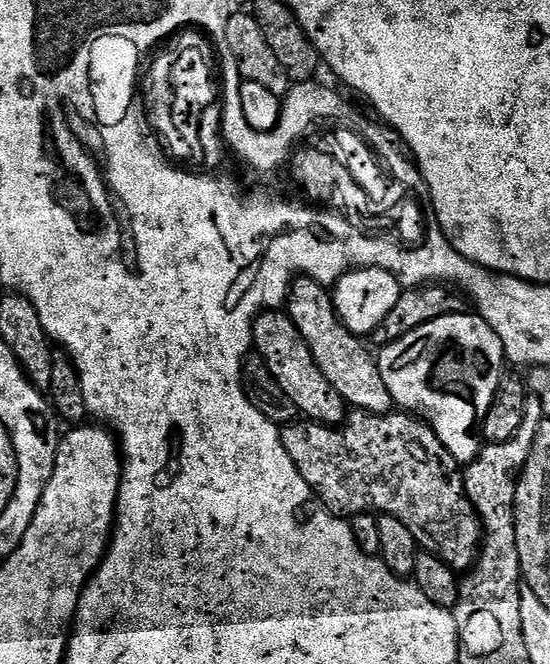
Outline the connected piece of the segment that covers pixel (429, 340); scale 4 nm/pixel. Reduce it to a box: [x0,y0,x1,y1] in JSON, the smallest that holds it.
[378,312,506,466]

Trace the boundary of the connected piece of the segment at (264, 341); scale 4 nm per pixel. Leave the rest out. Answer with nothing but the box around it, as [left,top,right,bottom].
[252,310,346,425]

